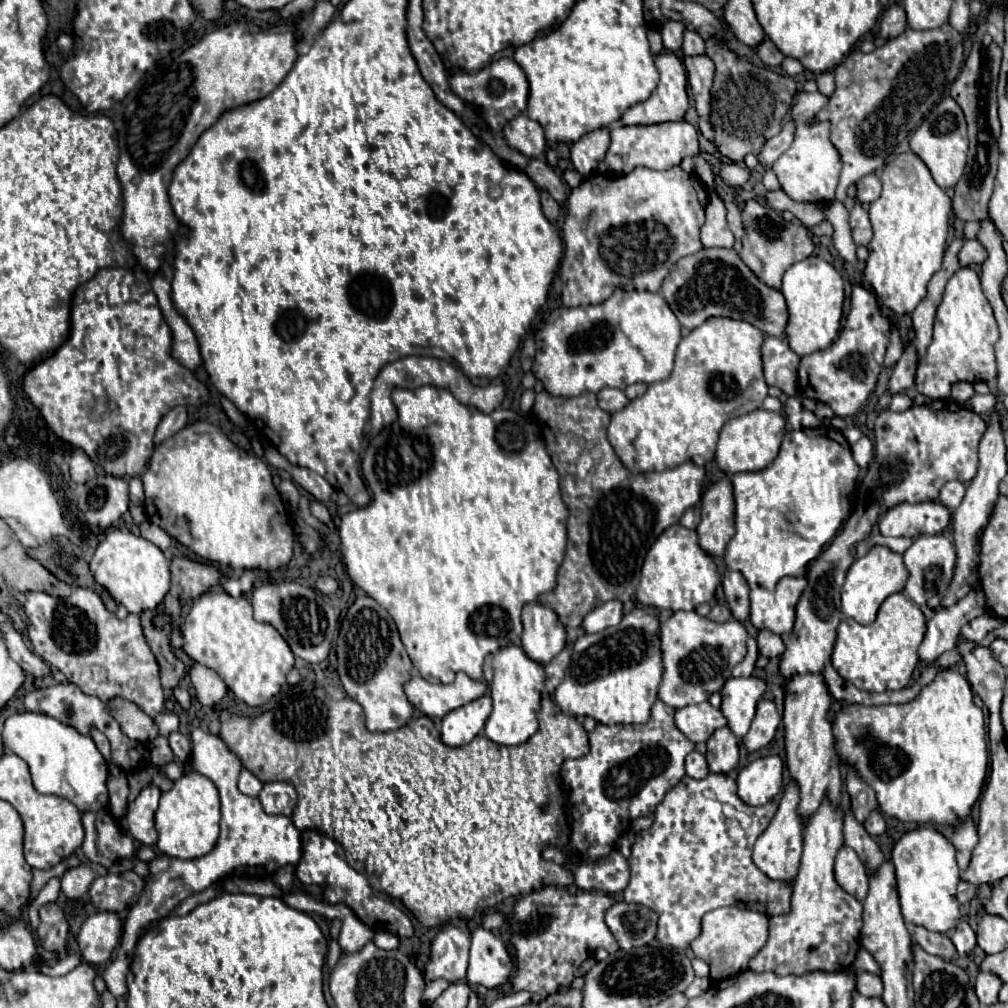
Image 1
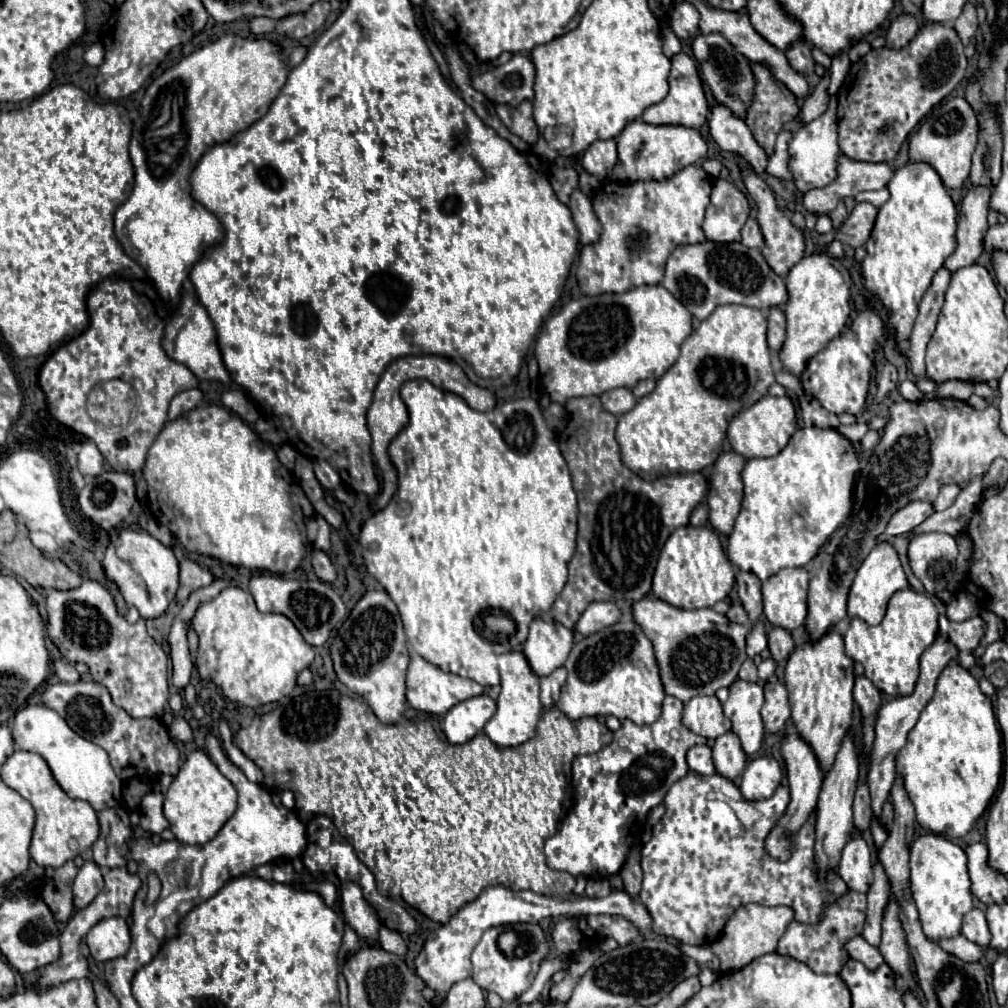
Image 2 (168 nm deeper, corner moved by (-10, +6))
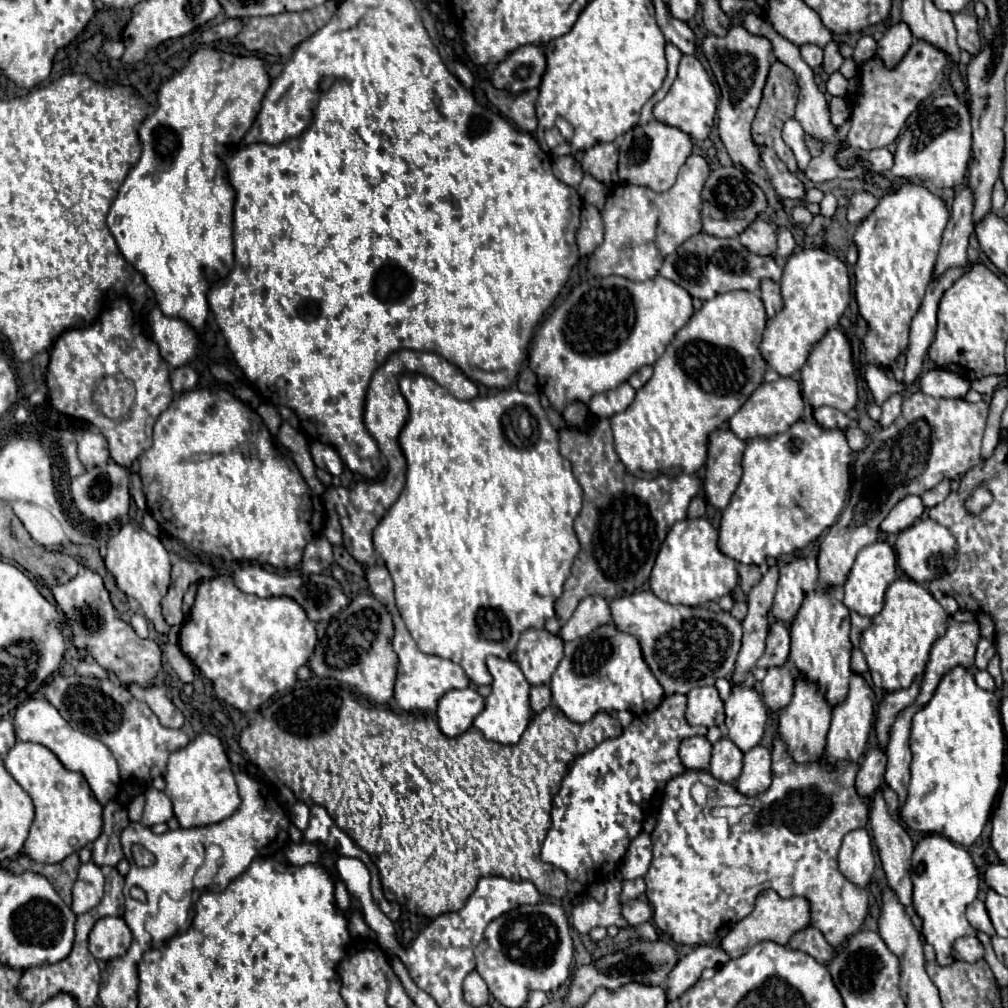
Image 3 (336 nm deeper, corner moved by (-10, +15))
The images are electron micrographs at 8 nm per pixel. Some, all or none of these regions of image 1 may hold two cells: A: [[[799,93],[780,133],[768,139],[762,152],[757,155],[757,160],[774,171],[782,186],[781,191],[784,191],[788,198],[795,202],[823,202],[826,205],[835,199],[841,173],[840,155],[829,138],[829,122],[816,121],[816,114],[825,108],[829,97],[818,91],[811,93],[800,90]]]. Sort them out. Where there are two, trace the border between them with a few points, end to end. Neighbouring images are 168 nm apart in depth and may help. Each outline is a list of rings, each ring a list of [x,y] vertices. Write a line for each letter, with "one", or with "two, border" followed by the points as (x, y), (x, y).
A: two, border (789, 117), (795, 122), (794, 137), (788, 148), (771, 167)

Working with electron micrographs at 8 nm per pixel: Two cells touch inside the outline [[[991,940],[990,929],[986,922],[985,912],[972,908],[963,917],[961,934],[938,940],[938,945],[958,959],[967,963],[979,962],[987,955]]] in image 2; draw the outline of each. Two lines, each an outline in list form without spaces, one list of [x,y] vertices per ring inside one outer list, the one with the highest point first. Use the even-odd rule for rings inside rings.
[[[972,908],[970,912],[966,913],[962,920],[961,935],[988,950],[991,934],[986,922],[985,912],[978,908]]]
[[[957,935],[956,937],[949,937],[938,940],[938,945],[950,953],[955,955],[958,959],[966,961],[967,963],[979,962],[979,960],[987,955],[987,950],[976,943],[972,943],[969,939],[966,939],[964,935]]]

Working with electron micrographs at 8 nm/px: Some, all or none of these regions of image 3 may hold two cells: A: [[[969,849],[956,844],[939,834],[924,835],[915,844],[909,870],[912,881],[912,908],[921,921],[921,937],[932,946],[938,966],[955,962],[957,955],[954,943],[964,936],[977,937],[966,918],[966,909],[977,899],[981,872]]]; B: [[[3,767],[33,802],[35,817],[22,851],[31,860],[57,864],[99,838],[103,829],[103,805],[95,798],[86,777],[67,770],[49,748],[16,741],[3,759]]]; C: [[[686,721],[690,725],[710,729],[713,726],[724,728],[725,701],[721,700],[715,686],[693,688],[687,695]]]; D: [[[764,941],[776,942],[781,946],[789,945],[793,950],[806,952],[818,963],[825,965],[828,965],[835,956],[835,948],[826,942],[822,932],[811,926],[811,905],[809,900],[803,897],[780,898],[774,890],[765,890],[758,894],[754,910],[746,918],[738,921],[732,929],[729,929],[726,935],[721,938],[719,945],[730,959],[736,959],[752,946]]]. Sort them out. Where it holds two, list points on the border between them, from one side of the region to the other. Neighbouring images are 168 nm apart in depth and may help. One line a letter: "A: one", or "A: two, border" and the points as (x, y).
A: one
B: one
C: one
D: two, border (810, 926), (808, 925), (795, 932), (790, 937), (789, 944)

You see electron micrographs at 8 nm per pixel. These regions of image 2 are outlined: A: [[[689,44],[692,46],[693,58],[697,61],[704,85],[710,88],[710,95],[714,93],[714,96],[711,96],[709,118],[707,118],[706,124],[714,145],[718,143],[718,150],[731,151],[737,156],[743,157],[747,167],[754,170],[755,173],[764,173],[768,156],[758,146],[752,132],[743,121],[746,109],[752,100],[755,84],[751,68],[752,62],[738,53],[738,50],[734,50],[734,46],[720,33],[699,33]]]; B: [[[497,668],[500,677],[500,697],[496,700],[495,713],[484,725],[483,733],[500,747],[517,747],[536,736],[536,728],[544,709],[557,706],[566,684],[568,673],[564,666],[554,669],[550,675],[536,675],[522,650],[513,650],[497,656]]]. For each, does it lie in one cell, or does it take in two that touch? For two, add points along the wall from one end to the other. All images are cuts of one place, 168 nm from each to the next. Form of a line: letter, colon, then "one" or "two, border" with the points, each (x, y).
A: two, border (712, 99), (725, 104), (743, 119)
B: two, border (541, 678), (539, 680), (539, 701), (544, 708)

